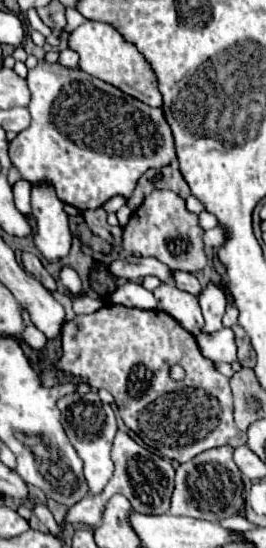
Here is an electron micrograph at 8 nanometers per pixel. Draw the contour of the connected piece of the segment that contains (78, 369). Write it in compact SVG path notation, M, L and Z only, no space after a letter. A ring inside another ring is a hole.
M122 304L102 306L94 314L76 316L74 320L66 322L62 328L62 356L56 362L56 368L86 380L92 388L104 388L114 396L118 406L118 414L124 424L136 432L144 444L156 448L164 458L176 462L188 462L196 454L218 448L224 444L240 446L246 444L246 432L238 430L232 418L232 392L228 378L222 376L214 362L204 358L196 338L184 330L176 318L162 310L142 310L142 308L128 308ZM178 364L184 368L184 380L176 382L170 378L170 368Z

